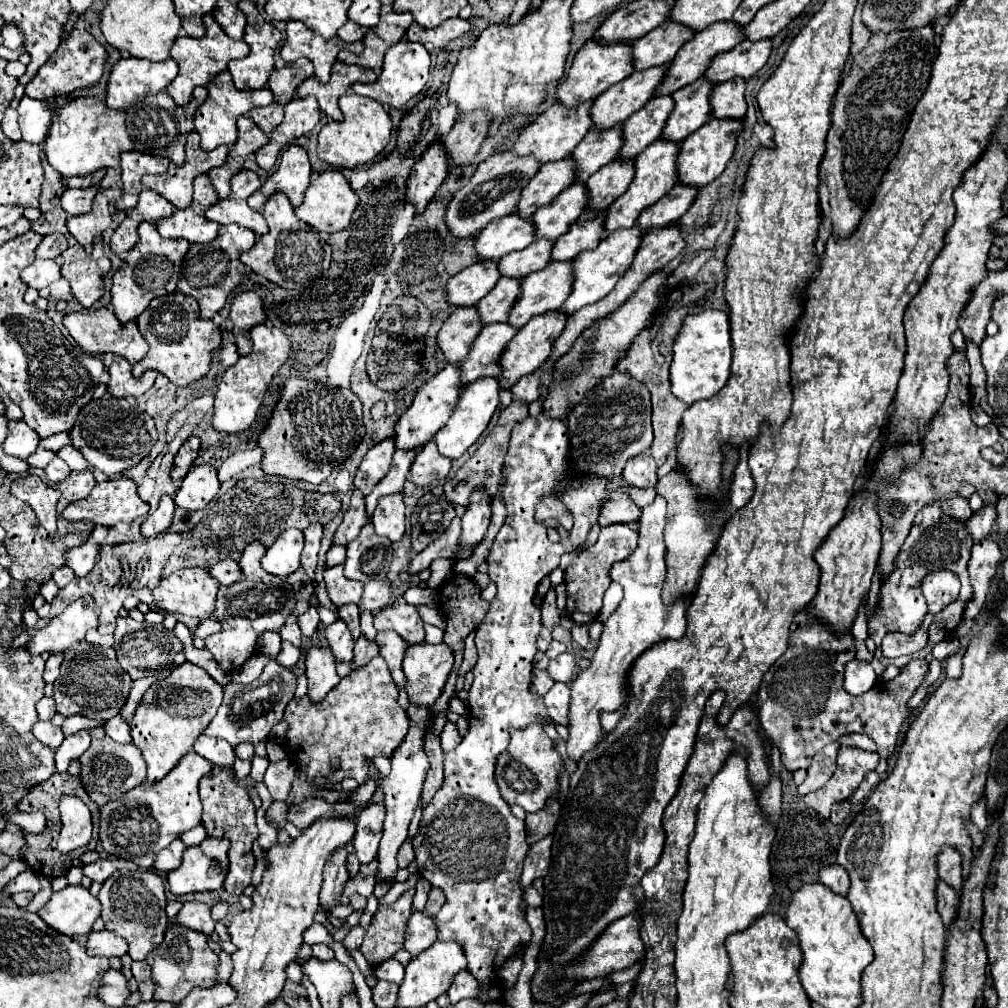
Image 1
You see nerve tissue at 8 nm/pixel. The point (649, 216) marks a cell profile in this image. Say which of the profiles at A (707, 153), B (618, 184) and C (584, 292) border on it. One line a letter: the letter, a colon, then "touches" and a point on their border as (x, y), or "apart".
A: touches (689, 184)
B: apart
C: touches (640, 227)

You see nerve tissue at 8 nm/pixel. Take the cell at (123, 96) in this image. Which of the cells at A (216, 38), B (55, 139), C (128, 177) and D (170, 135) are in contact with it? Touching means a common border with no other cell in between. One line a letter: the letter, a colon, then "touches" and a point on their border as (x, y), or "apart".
A: touches (177, 72)
B: touches (113, 108)
C: apart
D: touches (144, 98)

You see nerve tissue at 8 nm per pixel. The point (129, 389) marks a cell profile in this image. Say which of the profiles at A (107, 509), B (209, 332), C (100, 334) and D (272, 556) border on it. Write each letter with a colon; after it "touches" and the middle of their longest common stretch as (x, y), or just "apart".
A: apart
B: touches (143, 372)
C: touches (124, 358)
D: apart

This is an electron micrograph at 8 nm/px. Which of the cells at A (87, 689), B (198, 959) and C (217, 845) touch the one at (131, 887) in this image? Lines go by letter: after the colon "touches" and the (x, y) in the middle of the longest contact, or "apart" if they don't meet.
A: apart
B: touches (159, 944)
C: touches (165, 884)

